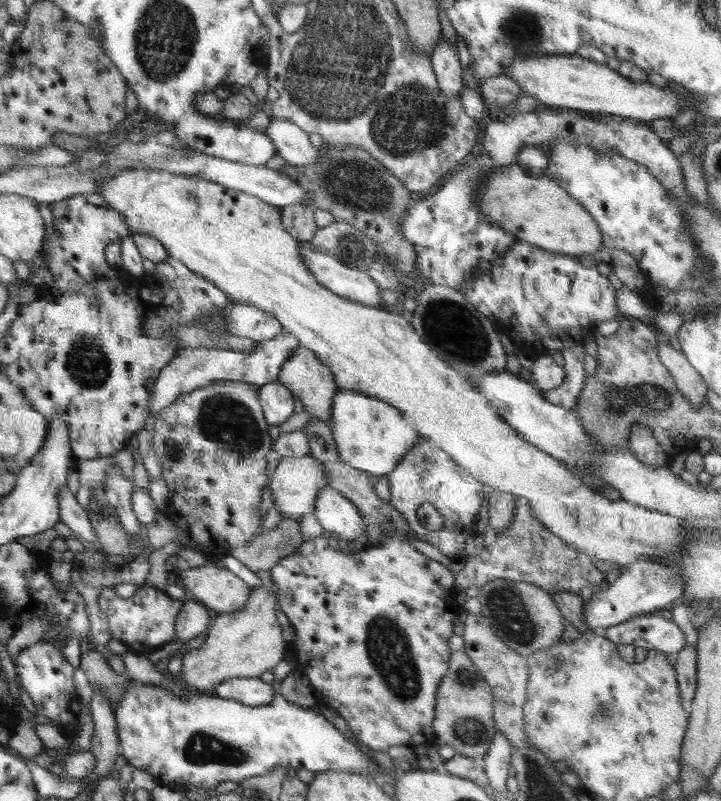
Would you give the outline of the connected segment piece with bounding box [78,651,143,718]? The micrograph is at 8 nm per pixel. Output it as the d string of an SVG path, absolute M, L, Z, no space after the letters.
M98 651L82 653L78 667L88 677L92 688L106 696L114 718L116 718L116 709L121 706L127 692L131 690L132 684L143 685L136 678L132 678L128 671L124 671L122 676L118 676L108 665L106 657Z

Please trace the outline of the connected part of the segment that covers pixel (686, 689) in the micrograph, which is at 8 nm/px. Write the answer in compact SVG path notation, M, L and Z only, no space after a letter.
M685 646L674 655L674 670L682 702L689 706L697 690L697 647Z

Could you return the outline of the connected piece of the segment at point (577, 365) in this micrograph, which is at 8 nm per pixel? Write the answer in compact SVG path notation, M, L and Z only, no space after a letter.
M582 344L563 351L564 382L558 388L542 392L549 403L569 411L577 408L577 400L587 377L586 371L584 371L585 353Z

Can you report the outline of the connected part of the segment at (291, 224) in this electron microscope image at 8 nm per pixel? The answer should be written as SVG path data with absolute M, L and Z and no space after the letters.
M292 204L281 208L282 225L286 233L296 238L298 242L308 241L314 237L318 230L314 210L307 206Z

